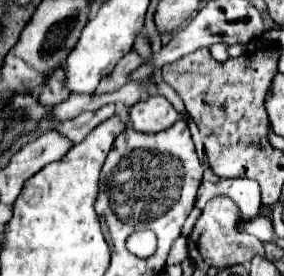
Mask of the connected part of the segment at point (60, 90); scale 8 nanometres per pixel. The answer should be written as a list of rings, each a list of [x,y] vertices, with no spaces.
[[[57,69],[57,71],[49,77],[47,85],[41,89],[41,93],[39,93],[39,103],[41,103],[43,107],[49,107],[49,105],[55,107],[57,103],[65,101],[69,95],[71,95],[71,91],[69,91],[69,87],[65,85],[65,71],[63,71],[63,69]]]

